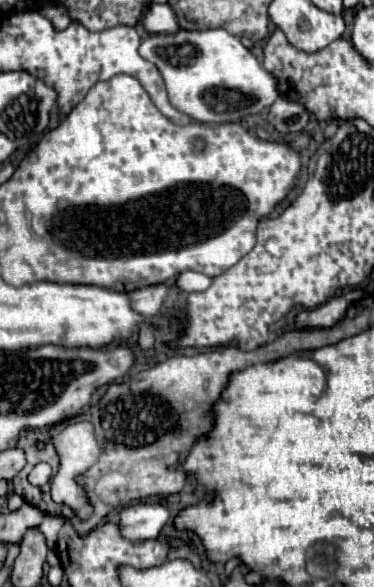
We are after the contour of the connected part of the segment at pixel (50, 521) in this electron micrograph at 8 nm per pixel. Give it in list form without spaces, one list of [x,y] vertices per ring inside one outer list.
[[[46,517],[44,523],[40,525],[40,531],[48,543],[48,549],[54,549],[56,547],[56,537],[58,537],[58,531],[62,529],[65,523],[65,519],[62,517]]]

